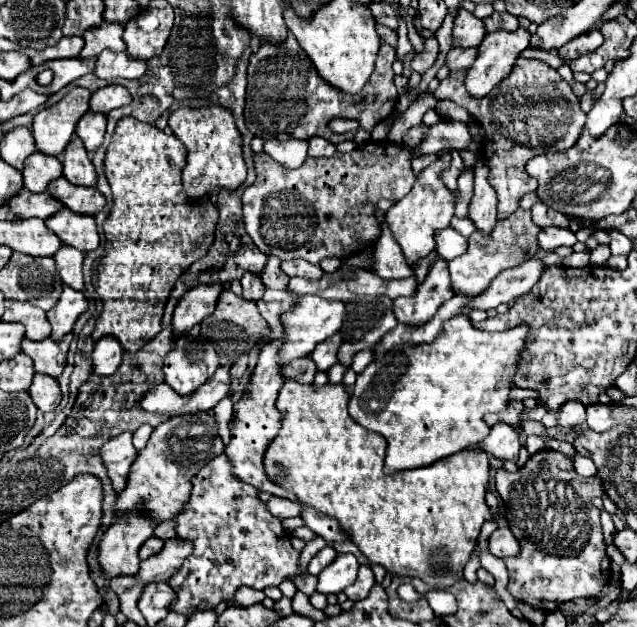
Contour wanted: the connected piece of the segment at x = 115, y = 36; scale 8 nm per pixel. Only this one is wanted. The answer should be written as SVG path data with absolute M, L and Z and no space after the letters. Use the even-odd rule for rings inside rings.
M102 22L100 26L88 28L84 32L86 46L82 48L80 56L92 58L92 56L98 56L106 48L114 50L114 52L126 50L126 44L122 40L122 32L124 32L124 26L122 24L114 24L114 22Z

